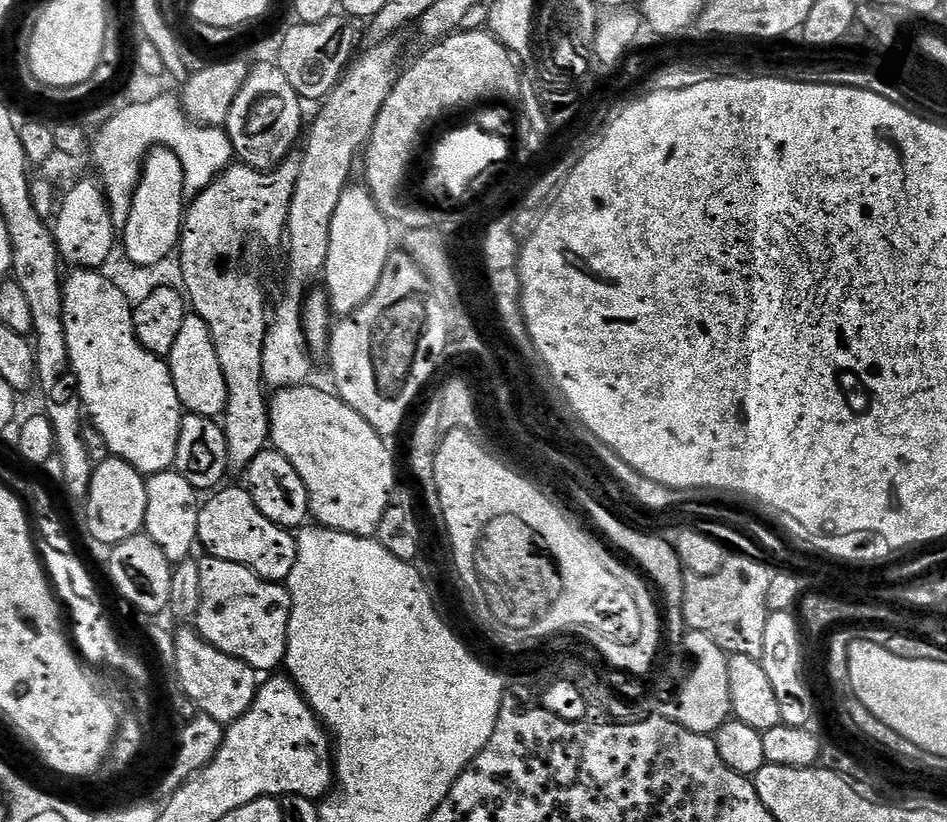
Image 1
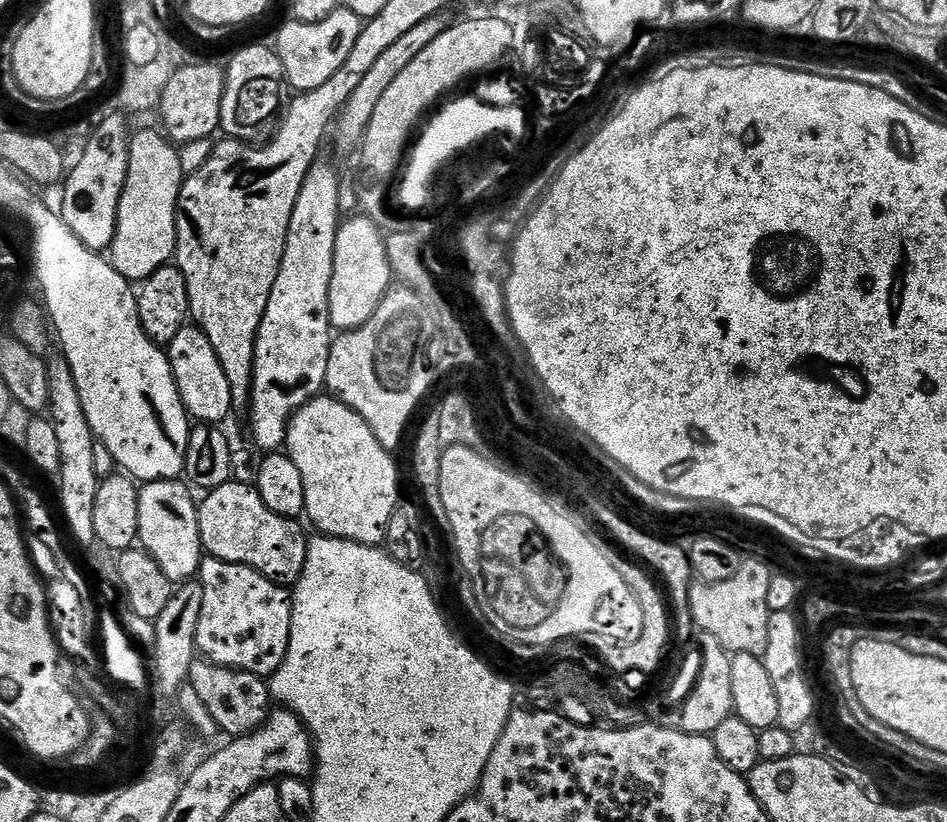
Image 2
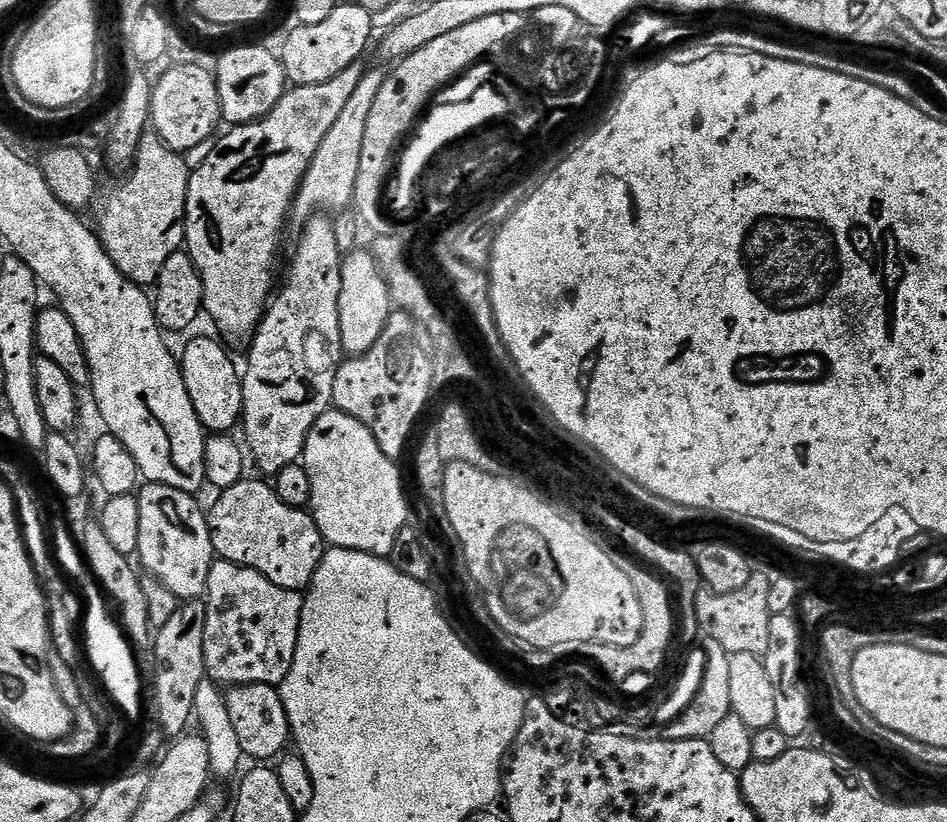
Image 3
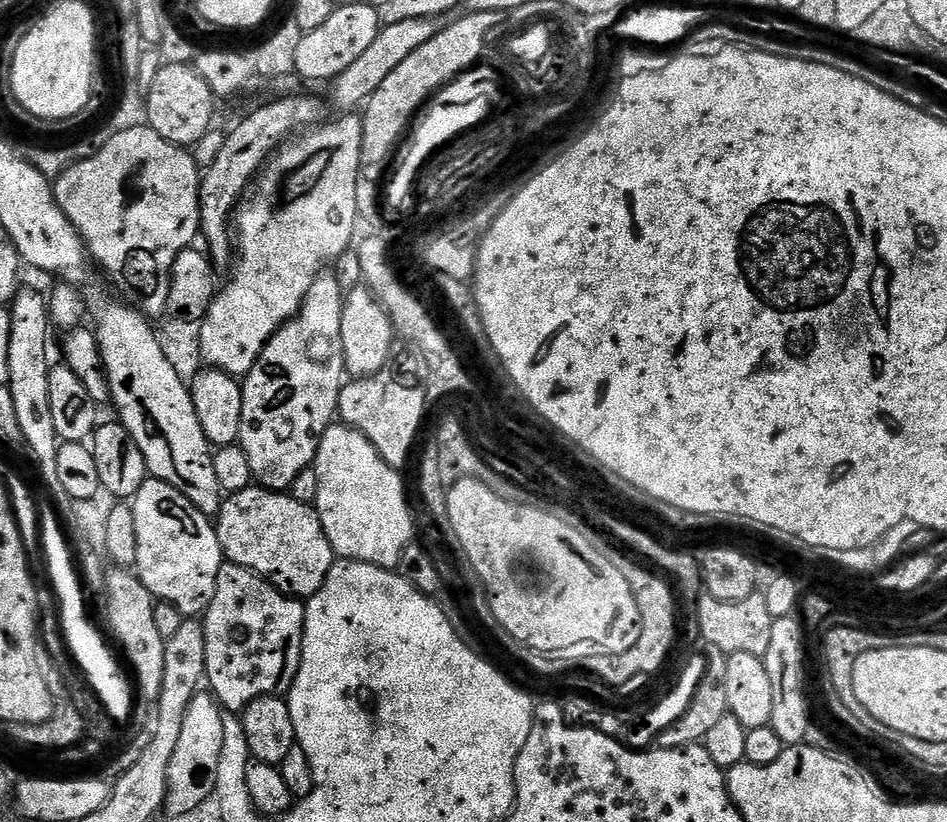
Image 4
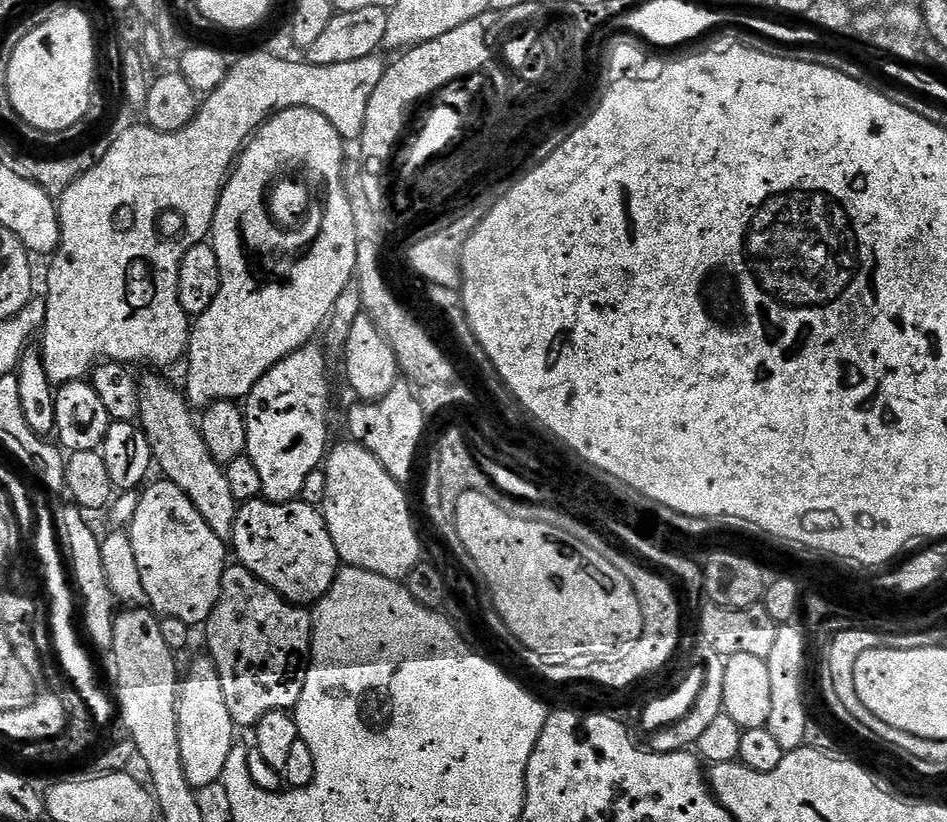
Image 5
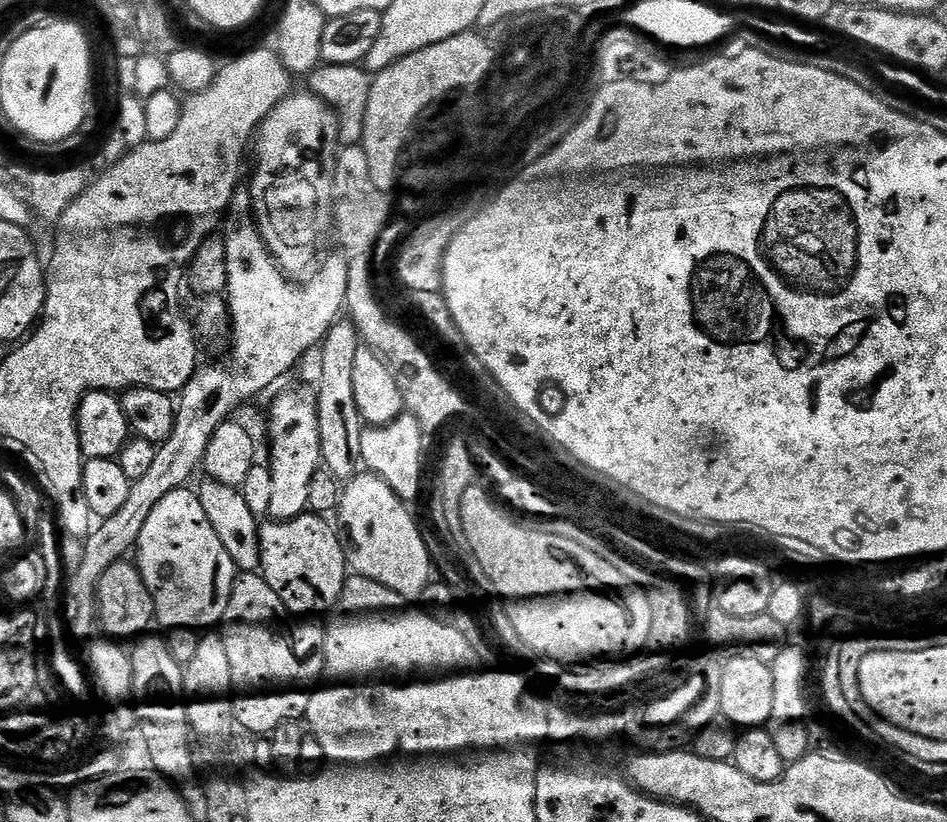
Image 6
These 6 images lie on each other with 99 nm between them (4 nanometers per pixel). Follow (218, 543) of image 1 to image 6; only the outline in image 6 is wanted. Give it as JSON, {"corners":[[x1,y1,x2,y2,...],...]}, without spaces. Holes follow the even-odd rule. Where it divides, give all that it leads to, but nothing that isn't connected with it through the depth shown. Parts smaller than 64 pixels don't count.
{"corners":[[305,514,293,520,269,519,260,524,259,571,293,616,308,618,311,612,331,613,350,579,341,533,324,520,320,514]]}

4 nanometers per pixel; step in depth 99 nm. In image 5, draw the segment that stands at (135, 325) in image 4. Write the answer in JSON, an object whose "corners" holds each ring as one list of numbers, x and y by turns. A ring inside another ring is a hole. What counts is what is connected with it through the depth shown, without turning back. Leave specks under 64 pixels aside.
{"corners":[[156,376,141,379,139,386,141,402,138,423,150,442,153,461,164,471,161,472,163,479,187,494,198,514,202,514,206,526,210,526,220,540,231,541,238,501,230,491,227,471,208,452,194,416,192,420,193,409,181,393,179,396,166,381]]}

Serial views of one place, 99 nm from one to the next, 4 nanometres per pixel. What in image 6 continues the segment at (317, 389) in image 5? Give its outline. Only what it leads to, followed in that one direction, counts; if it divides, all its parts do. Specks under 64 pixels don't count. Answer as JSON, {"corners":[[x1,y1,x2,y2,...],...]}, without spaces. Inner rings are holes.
{"corners":[[292,388,284,392,272,404,272,413,268,416,268,440,272,443,272,460,270,467,274,483,271,490,270,510,268,516,274,520,293,520,295,516,303,516,309,511,310,478,314,478,314,470,322,467,320,458,320,439,318,438,318,414,316,413,316,397,311,391,299,392]]}

